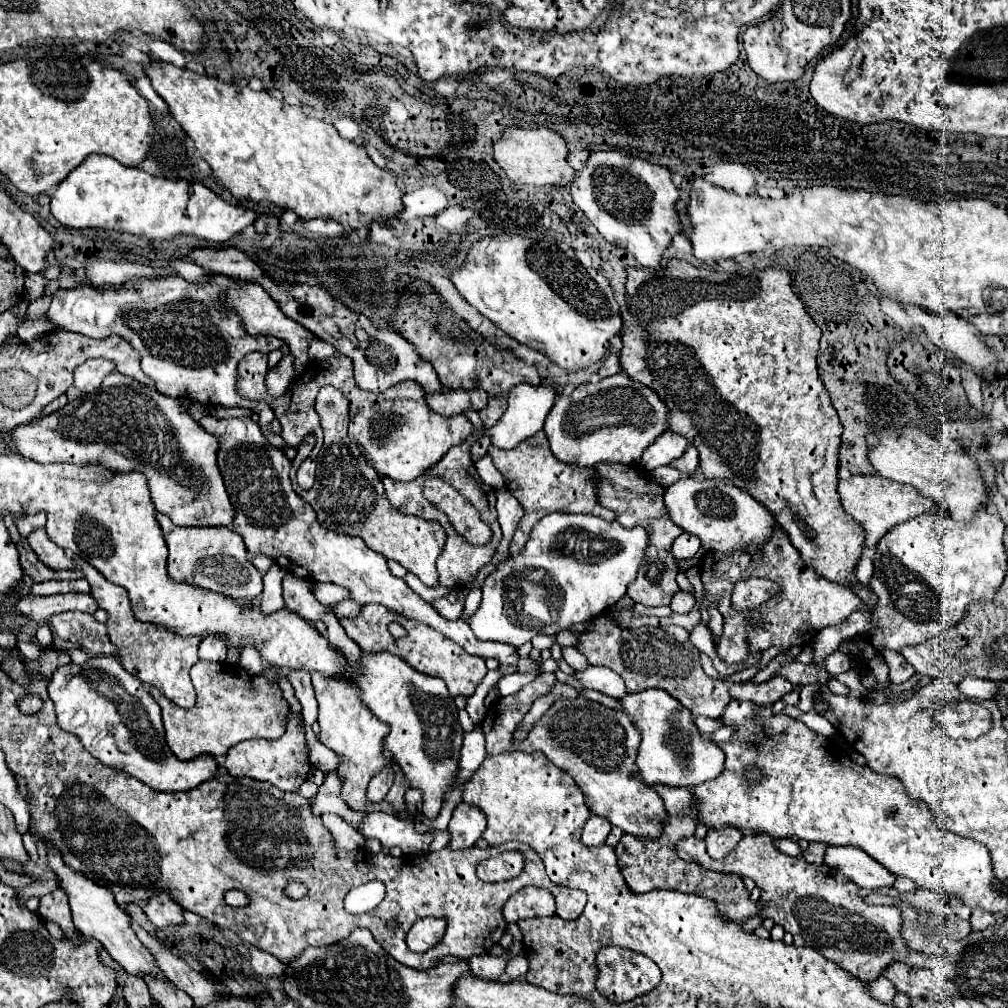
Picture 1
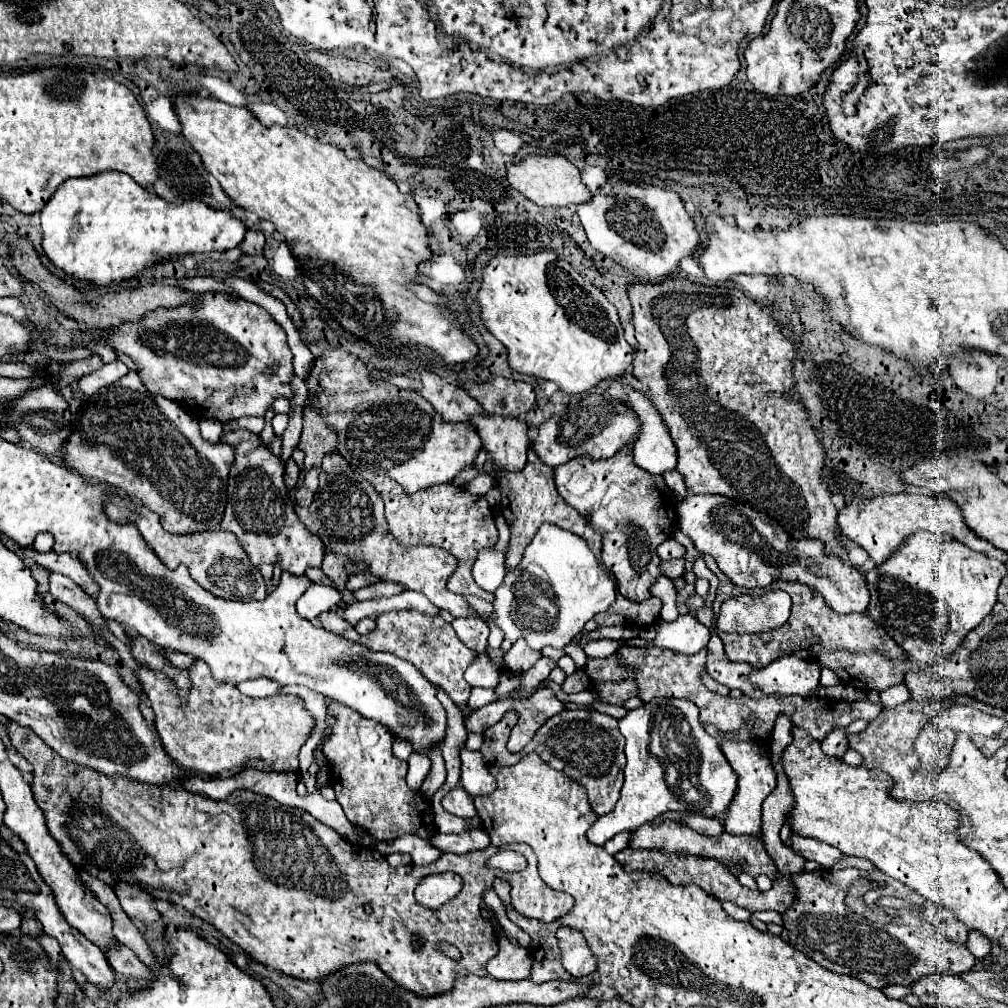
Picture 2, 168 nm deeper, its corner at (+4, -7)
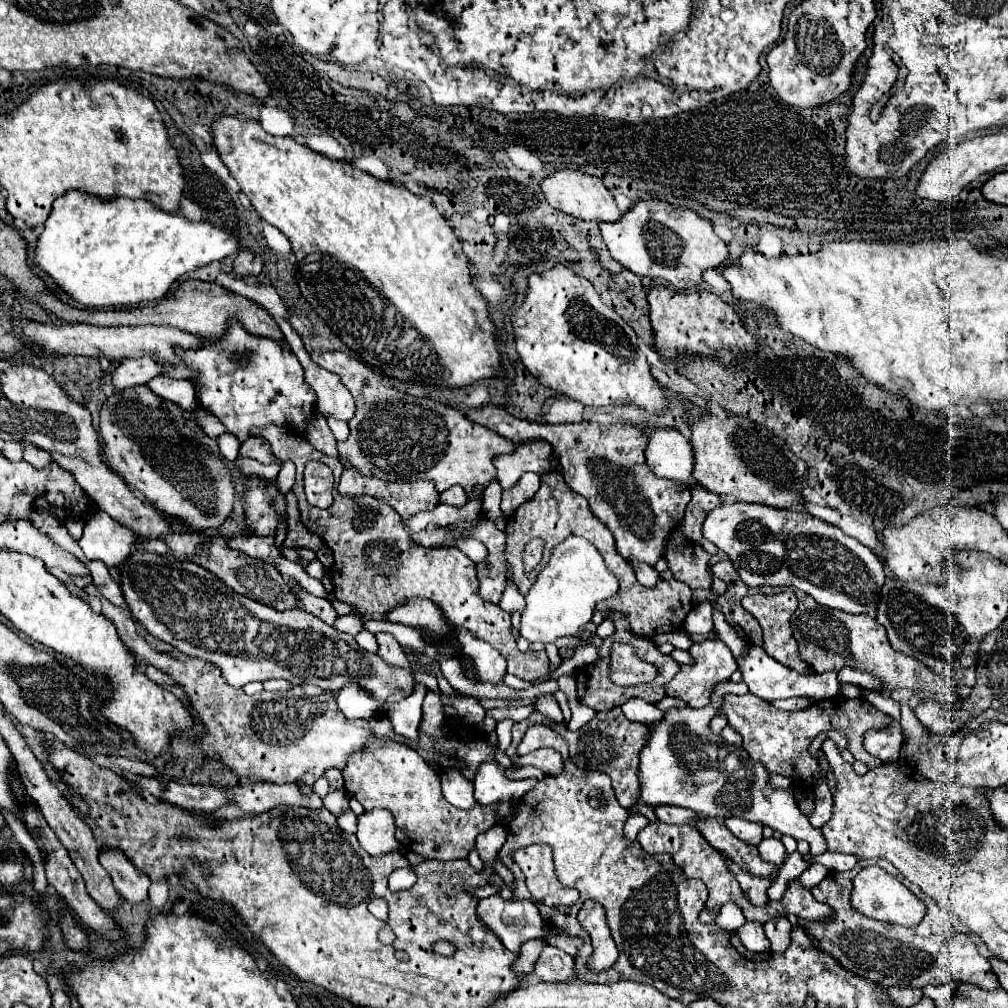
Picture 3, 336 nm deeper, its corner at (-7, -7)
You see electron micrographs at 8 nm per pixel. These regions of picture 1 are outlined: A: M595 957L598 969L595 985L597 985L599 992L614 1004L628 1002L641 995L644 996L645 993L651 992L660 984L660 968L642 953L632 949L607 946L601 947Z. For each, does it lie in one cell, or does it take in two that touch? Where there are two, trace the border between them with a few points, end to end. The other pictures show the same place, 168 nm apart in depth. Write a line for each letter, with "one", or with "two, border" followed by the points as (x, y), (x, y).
A: one

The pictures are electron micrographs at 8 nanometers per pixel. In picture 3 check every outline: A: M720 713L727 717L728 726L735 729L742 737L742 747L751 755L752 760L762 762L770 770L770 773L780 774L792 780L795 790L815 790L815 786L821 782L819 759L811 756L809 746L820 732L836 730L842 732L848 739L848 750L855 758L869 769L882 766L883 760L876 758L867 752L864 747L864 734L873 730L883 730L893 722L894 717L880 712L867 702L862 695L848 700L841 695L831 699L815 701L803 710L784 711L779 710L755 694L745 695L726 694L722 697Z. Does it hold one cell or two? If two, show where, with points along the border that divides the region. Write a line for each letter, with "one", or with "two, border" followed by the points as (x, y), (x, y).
A: one

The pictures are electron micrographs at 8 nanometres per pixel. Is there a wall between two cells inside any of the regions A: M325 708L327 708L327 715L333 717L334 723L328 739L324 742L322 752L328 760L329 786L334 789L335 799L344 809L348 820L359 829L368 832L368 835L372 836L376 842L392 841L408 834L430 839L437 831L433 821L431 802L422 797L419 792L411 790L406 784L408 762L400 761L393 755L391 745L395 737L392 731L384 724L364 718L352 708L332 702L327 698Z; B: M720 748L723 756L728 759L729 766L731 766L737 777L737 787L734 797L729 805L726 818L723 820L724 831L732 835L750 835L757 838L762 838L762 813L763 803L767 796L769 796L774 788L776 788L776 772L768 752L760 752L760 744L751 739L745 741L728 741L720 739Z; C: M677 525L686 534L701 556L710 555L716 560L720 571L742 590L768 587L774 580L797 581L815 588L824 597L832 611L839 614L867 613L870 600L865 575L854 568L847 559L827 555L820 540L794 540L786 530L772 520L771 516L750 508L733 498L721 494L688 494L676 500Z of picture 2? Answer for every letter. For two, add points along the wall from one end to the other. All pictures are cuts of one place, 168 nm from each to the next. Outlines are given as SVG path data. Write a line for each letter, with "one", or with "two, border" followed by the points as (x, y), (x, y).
A: one
B: one
C: one

